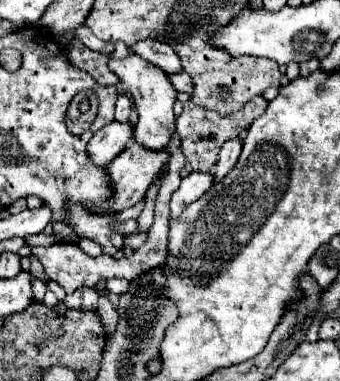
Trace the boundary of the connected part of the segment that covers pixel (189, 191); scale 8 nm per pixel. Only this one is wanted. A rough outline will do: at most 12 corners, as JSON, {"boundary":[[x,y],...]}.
{"boundary":[[202,170],[182,178],[172,194],[172,218],[196,202],[214,182]]}

